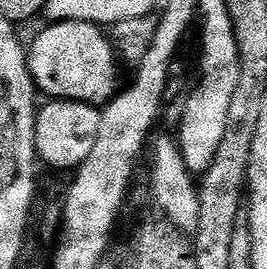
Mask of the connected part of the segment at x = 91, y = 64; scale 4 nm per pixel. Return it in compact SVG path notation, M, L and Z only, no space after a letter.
M49 23L27 47L29 78L34 88L50 100L73 99L77 103L106 105L119 91L117 67L119 56L108 34L96 23Z

